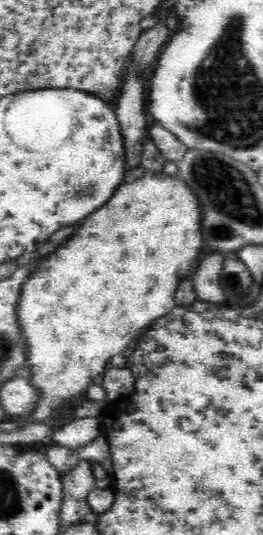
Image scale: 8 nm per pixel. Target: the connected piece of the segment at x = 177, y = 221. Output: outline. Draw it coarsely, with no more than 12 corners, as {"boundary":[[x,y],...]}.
{"boundary":[[146,170],[17,303],[45,423],[176,306],[199,199]]}

